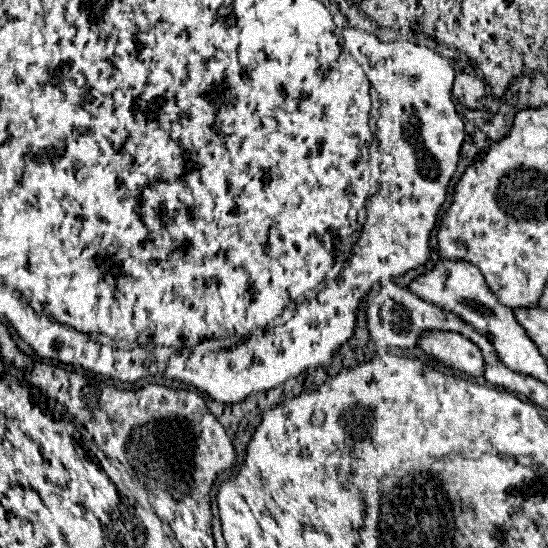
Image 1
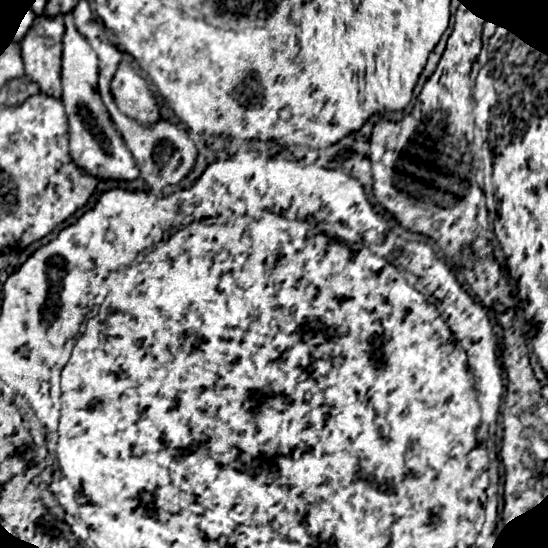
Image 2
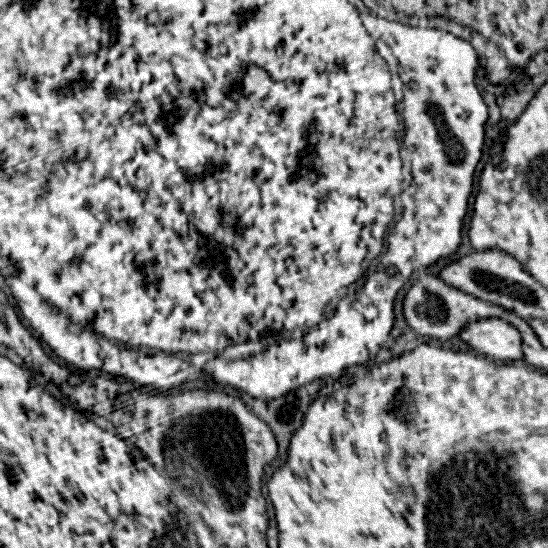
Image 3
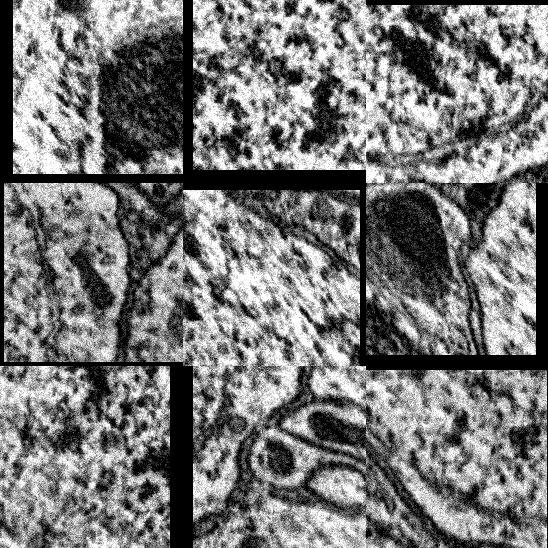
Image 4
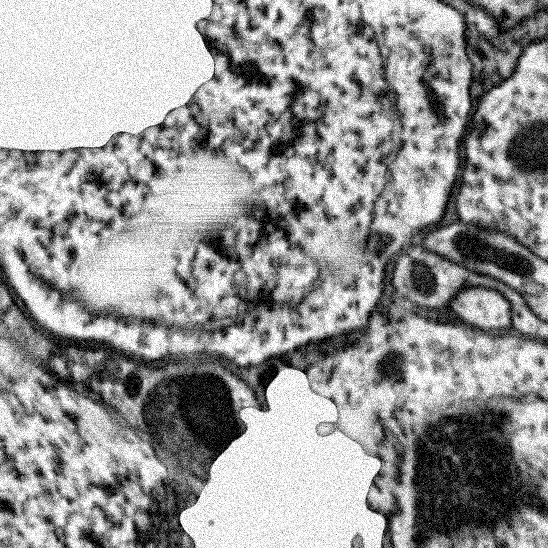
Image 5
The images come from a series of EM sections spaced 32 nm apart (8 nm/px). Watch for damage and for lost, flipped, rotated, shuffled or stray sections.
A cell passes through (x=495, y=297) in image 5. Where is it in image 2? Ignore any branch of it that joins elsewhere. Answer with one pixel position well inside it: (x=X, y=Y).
(x=131, y=94)

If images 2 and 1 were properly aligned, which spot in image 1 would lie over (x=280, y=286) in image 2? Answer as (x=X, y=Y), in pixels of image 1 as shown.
(x=229, y=270)

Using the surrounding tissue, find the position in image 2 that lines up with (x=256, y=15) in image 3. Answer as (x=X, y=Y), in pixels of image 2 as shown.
(x=137, y=495)

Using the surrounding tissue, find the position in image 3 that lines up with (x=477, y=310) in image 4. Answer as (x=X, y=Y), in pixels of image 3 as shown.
(x=277, y=528)

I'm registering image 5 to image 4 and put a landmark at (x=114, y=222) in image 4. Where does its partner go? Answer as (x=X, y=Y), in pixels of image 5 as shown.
(x=458, y=45)

